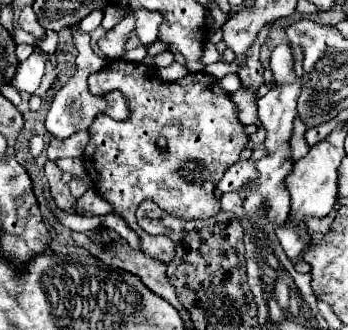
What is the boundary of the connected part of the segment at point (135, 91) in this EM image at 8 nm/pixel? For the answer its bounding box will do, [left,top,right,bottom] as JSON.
[83,61,249,237]

